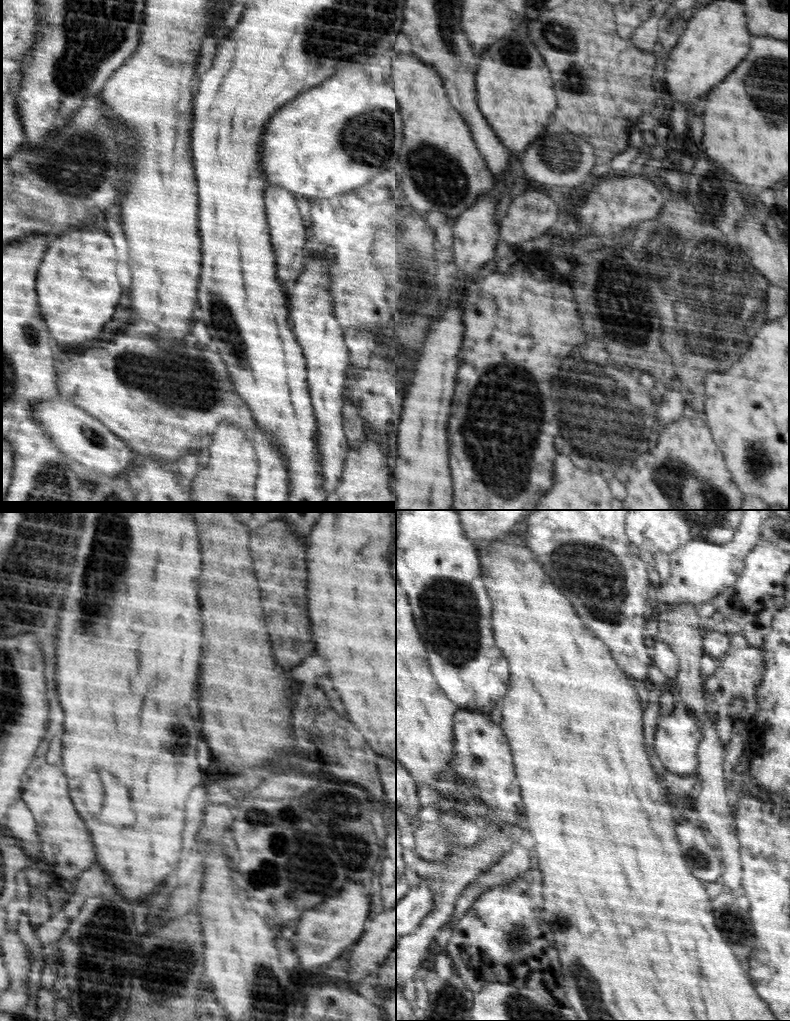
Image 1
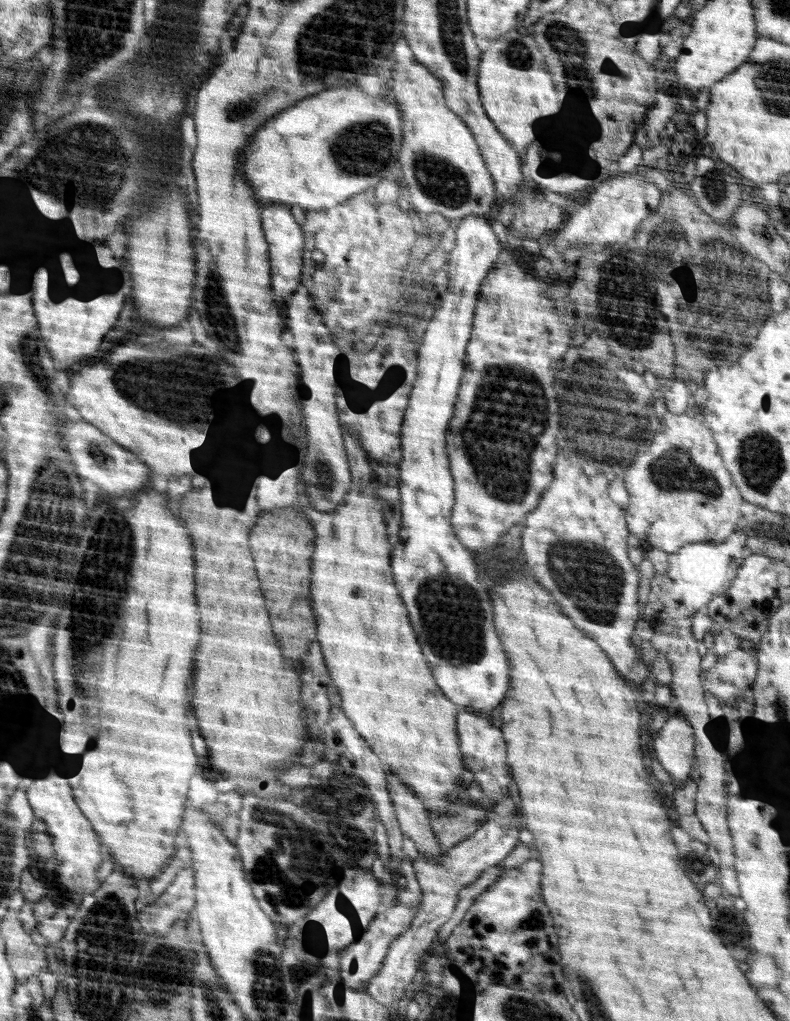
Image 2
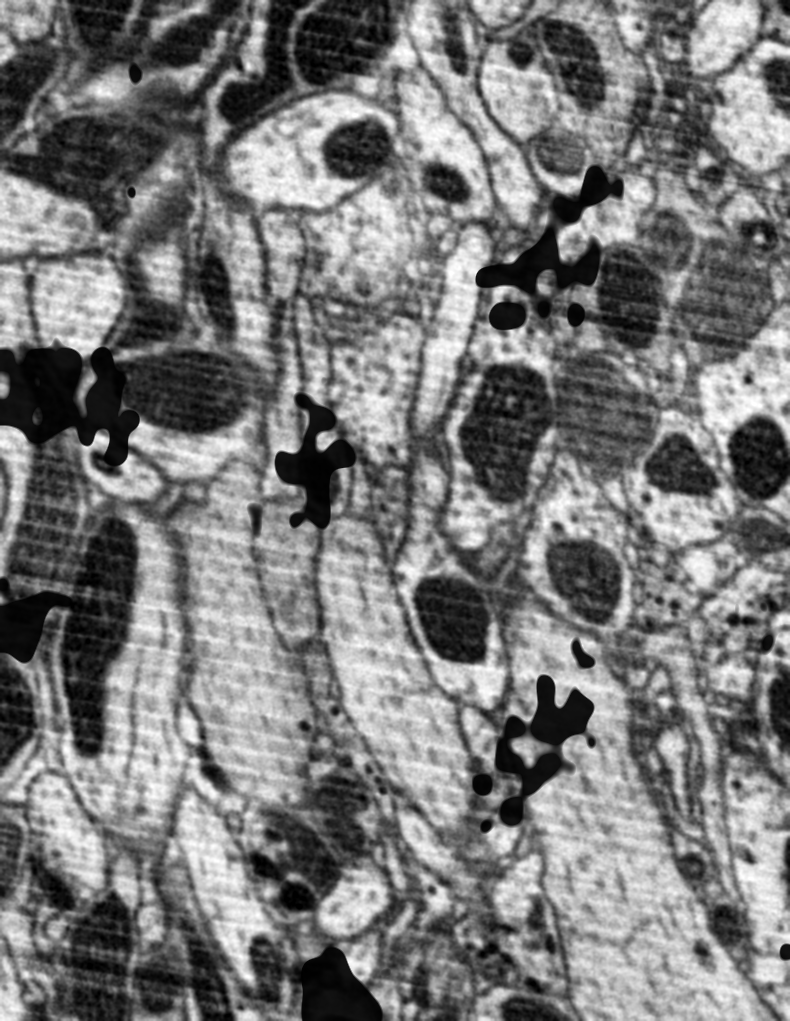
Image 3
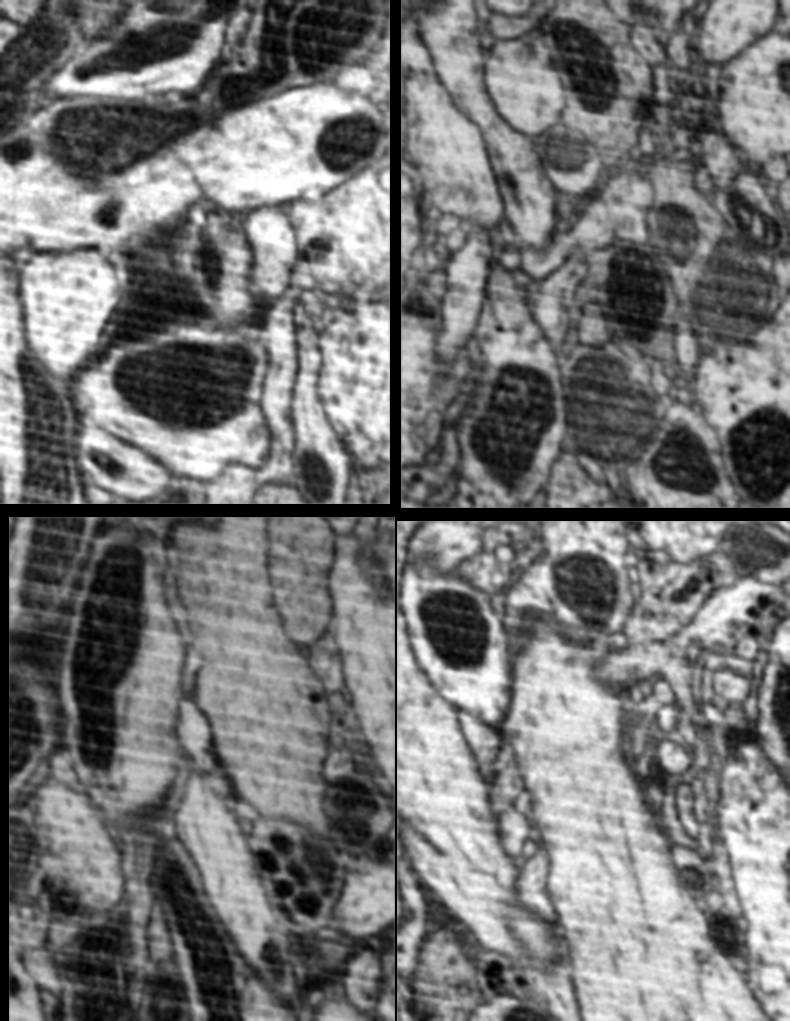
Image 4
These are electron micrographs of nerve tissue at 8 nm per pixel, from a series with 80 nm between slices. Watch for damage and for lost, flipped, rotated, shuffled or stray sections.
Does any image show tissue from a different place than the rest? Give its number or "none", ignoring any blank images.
none

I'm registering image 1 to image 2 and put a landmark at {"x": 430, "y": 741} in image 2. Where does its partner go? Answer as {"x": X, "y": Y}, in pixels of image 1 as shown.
{"x": 432, "y": 739}

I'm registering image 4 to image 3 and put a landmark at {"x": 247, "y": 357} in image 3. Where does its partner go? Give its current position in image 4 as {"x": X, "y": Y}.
{"x": 241, "y": 350}

